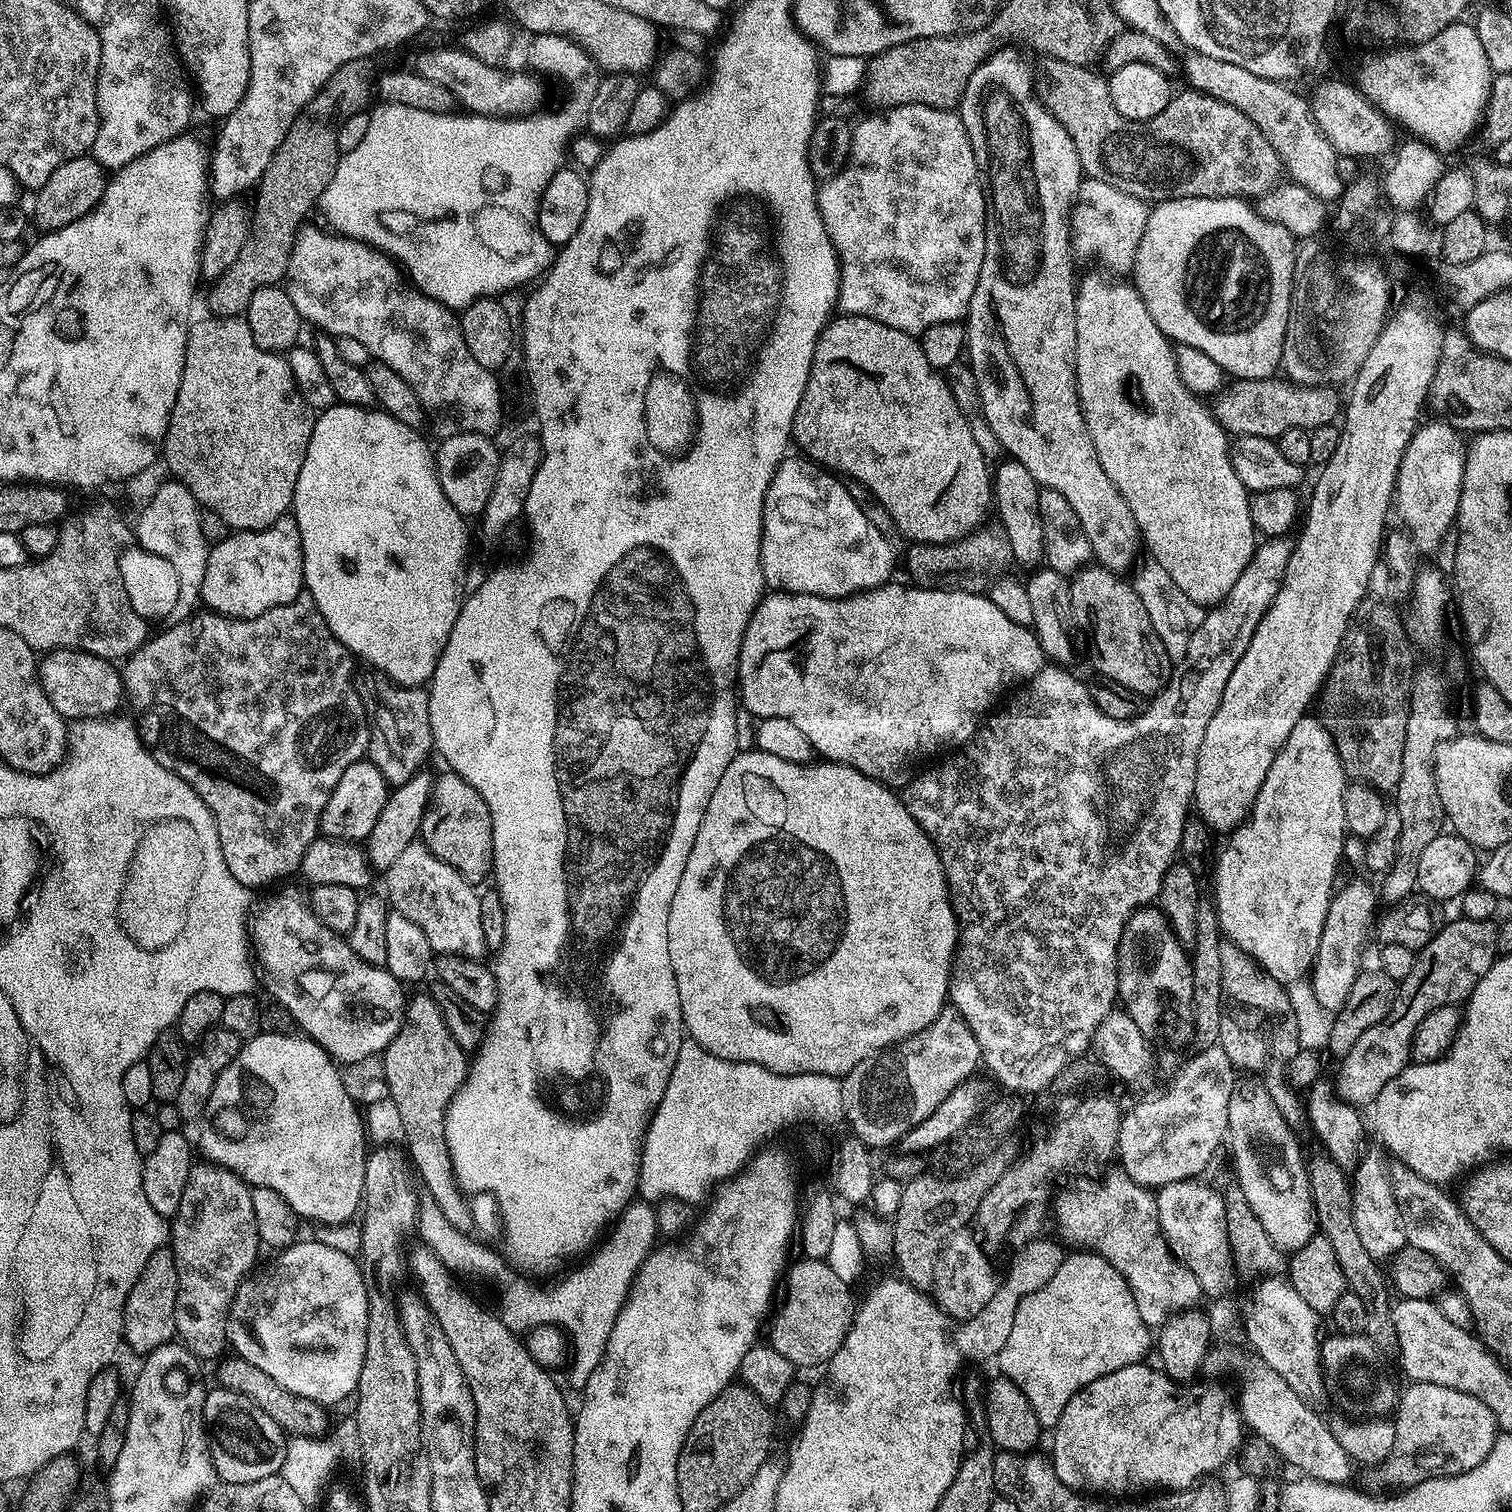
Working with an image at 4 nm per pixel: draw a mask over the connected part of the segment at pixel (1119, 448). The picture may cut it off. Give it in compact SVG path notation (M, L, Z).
M1088 272L1081 275L1076 290L1076 358L1074 371L1076 374L1076 393L1080 399L1080 409L1086 422L1086 430L1090 434L1090 442L1094 442L1094 450L1098 454L1098 462L1102 462L1102 470L1106 470L1106 478L1114 482L1118 494L1126 498L1126 506L1130 506L1130 514L1134 514L1134 522L1140 531L1143 547L1148 548L1147 555L1174 578L1174 586L1186 594L1196 604L1215 606L1230 594L1234 582L1238 582L1238 574L1246 570L1250 558L1258 547L1258 533L1250 518L1248 505L1250 493L1242 486L1242 478L1234 474L1232 454L1230 451L1230 436L1216 421L1213 409L1208 408L1201 397L1194 395L1182 382L1176 361L1176 348L1173 341L1154 326L1154 318L1150 318L1150 310L1146 310L1146 302L1138 294L1136 285L1127 279L1115 280L1104 272Z

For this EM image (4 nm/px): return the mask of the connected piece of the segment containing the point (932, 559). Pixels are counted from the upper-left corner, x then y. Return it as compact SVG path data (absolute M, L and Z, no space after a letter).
M977 530L953 544L912 544L909 547L908 557L903 557L902 564L908 567L907 579L918 588L937 588L943 592L975 592L984 594L989 591L1007 573L1008 567L1013 567L1014 561L1010 542L999 531L984 532Z

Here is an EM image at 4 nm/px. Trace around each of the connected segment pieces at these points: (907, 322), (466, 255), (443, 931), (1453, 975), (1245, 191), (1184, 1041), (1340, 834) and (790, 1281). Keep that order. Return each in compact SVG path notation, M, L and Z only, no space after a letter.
M907 104L897 108L885 108L877 111L877 116L857 119L852 129L852 149L848 164L833 180L823 181L818 188L817 200L826 234L836 248L840 258L840 299L839 307L850 316L865 316L894 326L906 334L919 337L930 326L938 322L963 321L968 315L970 298L974 298L974 286L978 286L978 274L982 274L982 258L986 254L986 201L984 186L980 183L980 171L974 162L974 150L962 126L959 115L947 108L931 108L921 104Z
M539 34L533 35L531 37L532 45L528 48L528 60L537 68L540 72L545 72L548 76L553 76L556 80L561 80L564 83L564 88L568 91L568 97L561 102L560 108L556 108L553 112L536 112L533 111L531 114L515 114L511 116L478 116L475 114L463 114L464 116L456 116L455 111L450 112L431 112L430 110L414 110L414 106L398 106L397 104L385 104L383 102L377 103L377 108L373 107L371 111L368 112L368 117L370 118L370 127L366 129L366 135L363 136L362 142L358 142L358 146L354 146L354 150L343 153L341 155L338 166L334 170L334 178L330 178L330 182L326 186L326 190L322 190L318 201L318 212L321 212L324 215L324 220L329 229L335 235L345 239L355 241L357 244L365 245L376 252L383 254L391 258L401 269L404 268L408 271L406 273L407 279L411 281L414 285L415 291L420 293L423 296L428 296L431 300L436 300L437 303L441 304L446 308L453 310L463 310L468 304L473 304L476 300L483 300L485 298L496 298L501 294L499 292L508 292L511 288L516 288L519 284L524 284L527 280L532 280L535 276L543 277L547 273L548 269L552 267L552 262L554 259L554 245L545 238L543 234L540 233L540 227L538 226L538 206L540 205L540 199L542 194L546 190L546 186L550 182L550 178L554 178L554 174L558 174L561 168L565 167L566 164L566 151L569 149L570 139L580 130L587 125L587 115L590 109L590 100L594 97L595 90L597 90L600 79L602 77L601 69L598 67L595 60L578 44L575 40L566 37L566 36L542 36Z
M422 842L406 846L405 852L395 860L394 866L386 869L388 876L388 892L386 899L393 909L401 912L406 918L418 922L422 926L422 934L426 934L426 942L430 942L433 953L441 956L460 956L466 960L483 961L488 952L486 938L482 935L482 906L477 889L469 884L454 866L446 866L438 858L430 854L428 847Z
M1457 918L1445 928L1443 925L1436 936L1416 952L1414 970L1399 981L1390 1014L1386 1014L1378 1026L1370 1026L1370 1030L1366 1030L1366 1034L1362 1034L1362 1038L1358 1038L1358 1042L1354 1042L1354 1046L1339 1061L1340 1077L1335 1077L1334 1084L1346 1103L1371 1105L1382 1086L1408 1067L1412 1035L1414 1030L1418 1030L1418 1022L1422 1022L1430 1010L1438 1010L1438 1006L1460 1006L1467 1001L1482 974L1486 974L1496 961L1496 932L1497 925L1492 920Z
M1051 58L1043 62L1044 69L1038 72L1038 98L1058 118L1058 122L1062 122L1066 134L1070 134L1085 177L1106 182L1106 186L1114 186L1145 202L1223 196L1261 198L1281 183L1282 165L1274 146L1270 146L1262 130L1234 105L1204 92L1183 90L1177 91L1166 110L1162 110L1162 114L1154 114L1154 118L1122 118L1122 114L1114 110L1107 79L1092 72L1096 70Z
M1149 906L1146 908L1140 908L1139 911L1134 913L1134 915L1128 919L1128 922L1124 927L1122 942L1120 943L1118 950L1118 990L1120 991L1118 1000L1122 1005L1123 1011L1127 1012L1130 1018L1134 1018L1138 1030L1142 1030L1142 1034L1147 1036L1149 1041L1157 1042L1156 1040L1161 1040L1162 1043L1169 1044L1172 1048L1184 1048L1191 1042L1191 1040L1194 1040L1194 1037L1196 1036L1196 1010L1192 1002L1192 999L1194 998L1192 962L1189 955L1186 953L1186 950L1181 947L1180 943L1174 938L1174 934L1168 925L1168 919L1166 919L1164 913L1160 911L1159 907Z
M1306 714L1276 753L1248 819L1233 829L1216 866L1216 912L1221 933L1282 985L1303 979L1316 960L1326 911L1344 850L1346 766L1336 750L1335 735Z
M805 1258L798 1259L797 1264L790 1263L786 1268L784 1282L784 1301L776 1308L776 1313L771 1313L772 1325L768 1328L767 1343L772 1345L782 1358L790 1358L790 1362L795 1364L797 1369L812 1368L815 1364L820 1366L827 1365L833 1354L842 1346L849 1328L852 1326L852 1317L854 1315L854 1302L852 1304L853 1289L834 1270L828 1265L827 1259L809 1260Z

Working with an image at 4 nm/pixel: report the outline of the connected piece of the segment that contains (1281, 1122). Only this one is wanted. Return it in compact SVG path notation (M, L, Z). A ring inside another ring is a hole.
M1260 1078L1237 1079L1230 1094L1229 1122L1226 1135L1227 1147L1232 1147L1231 1163L1234 1165L1235 1183L1242 1186L1242 1194L1250 1202L1254 1214L1258 1214L1258 1222L1262 1222L1266 1234L1270 1234L1270 1242L1274 1242L1282 1250L1301 1248L1314 1235L1317 1235L1316 1215L1312 1212L1312 1195L1308 1186L1308 1169L1306 1158L1300 1154L1300 1144L1292 1133L1293 1125L1279 1113L1278 1107L1270 1098L1264 1082Z

